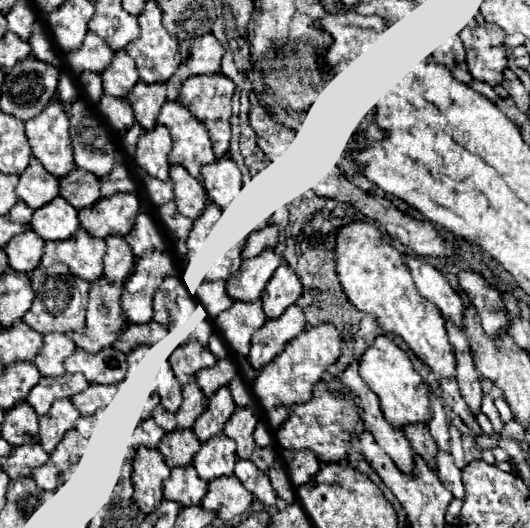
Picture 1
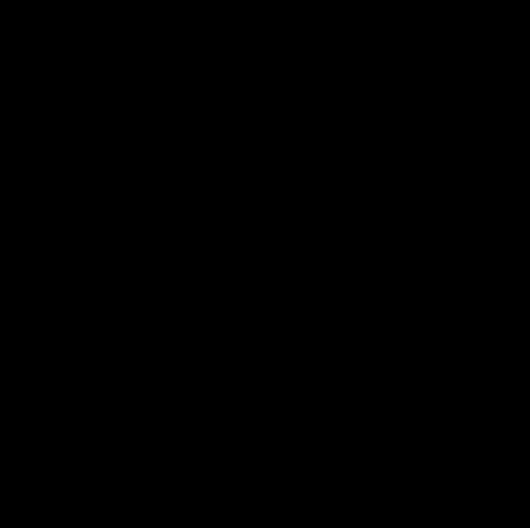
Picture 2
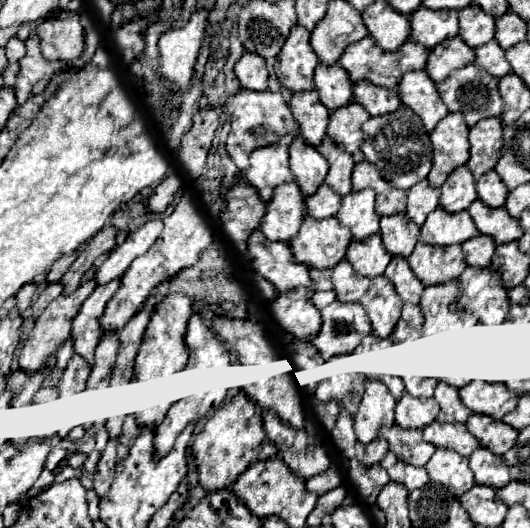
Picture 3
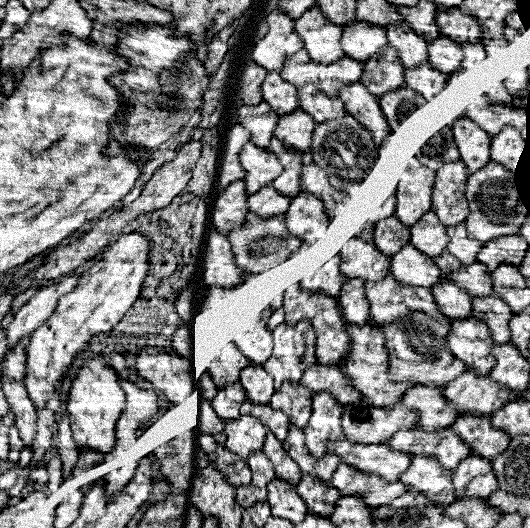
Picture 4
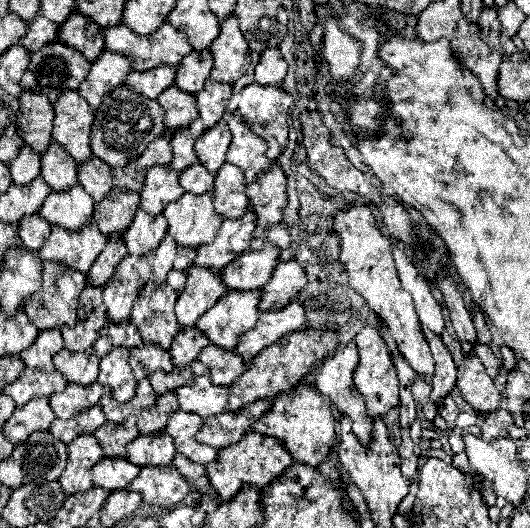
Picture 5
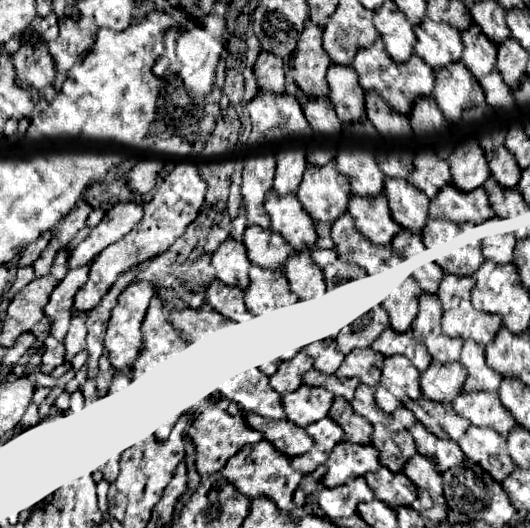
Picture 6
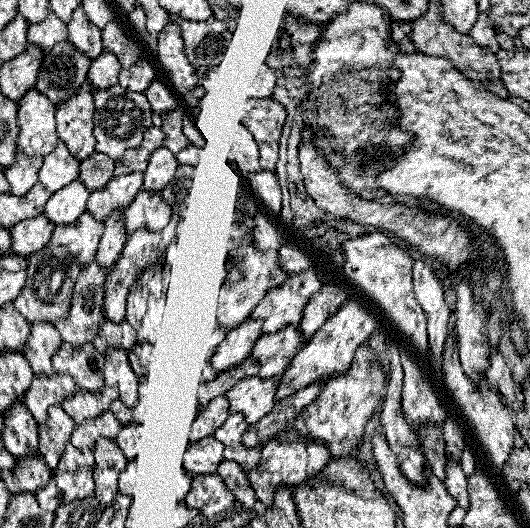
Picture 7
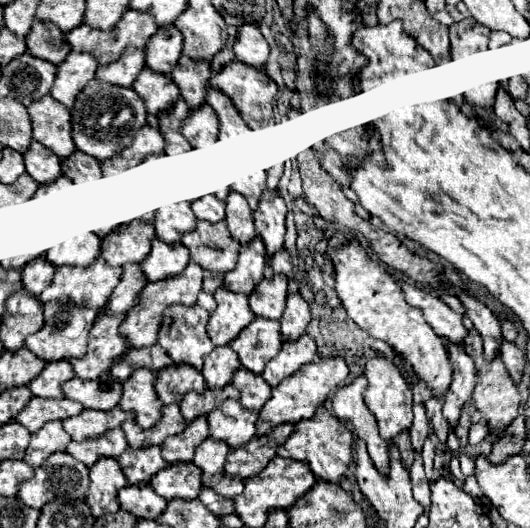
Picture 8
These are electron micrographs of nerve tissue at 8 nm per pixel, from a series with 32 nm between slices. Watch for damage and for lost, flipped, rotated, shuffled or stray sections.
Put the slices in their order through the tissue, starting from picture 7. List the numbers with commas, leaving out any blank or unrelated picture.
7, 1, 4, 8, 5, 3, 6

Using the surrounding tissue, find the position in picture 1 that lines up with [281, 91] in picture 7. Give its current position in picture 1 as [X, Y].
[228, 64]

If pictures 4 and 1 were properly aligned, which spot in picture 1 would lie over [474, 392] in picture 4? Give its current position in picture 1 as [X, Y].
[18, 345]

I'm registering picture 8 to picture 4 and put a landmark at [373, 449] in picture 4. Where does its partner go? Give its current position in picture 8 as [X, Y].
[92, 412]

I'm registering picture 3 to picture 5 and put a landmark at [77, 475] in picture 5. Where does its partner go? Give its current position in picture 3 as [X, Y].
[396, 521]

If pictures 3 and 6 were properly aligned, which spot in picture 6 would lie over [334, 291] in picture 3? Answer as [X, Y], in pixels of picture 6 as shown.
[336, 248]

